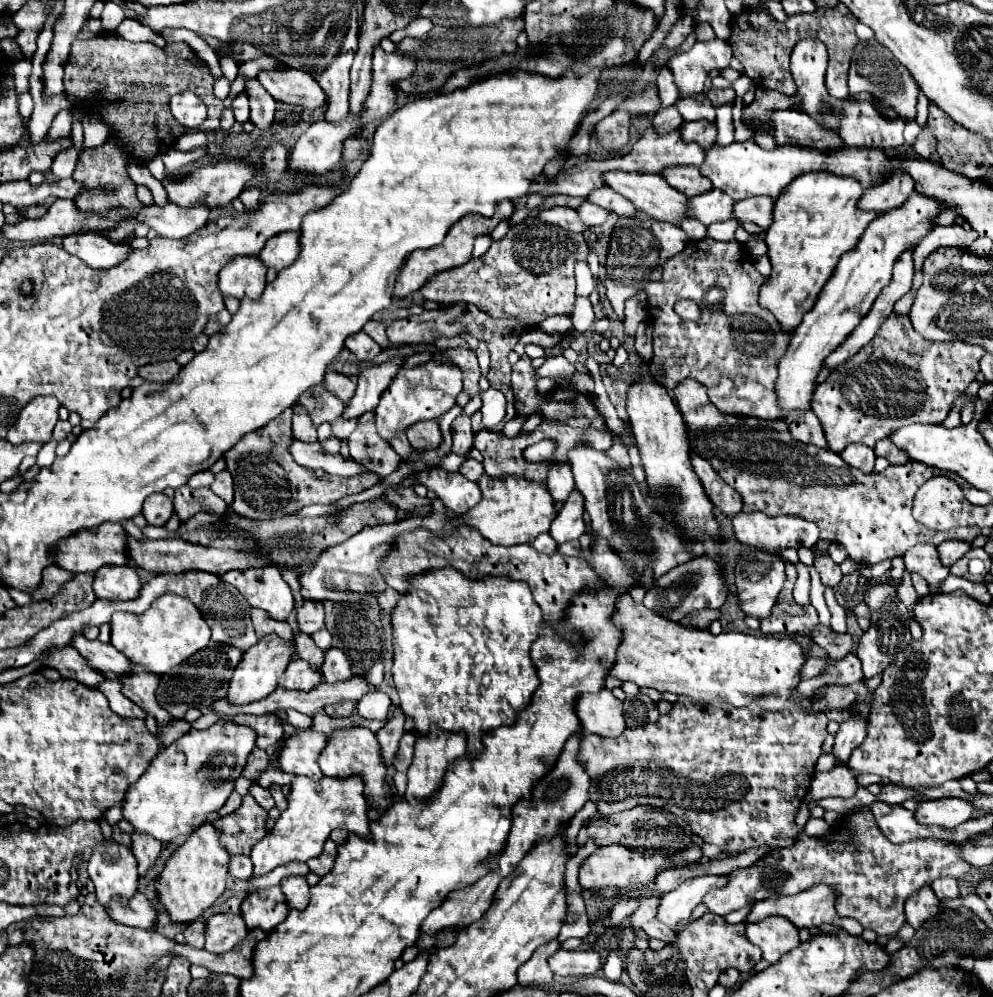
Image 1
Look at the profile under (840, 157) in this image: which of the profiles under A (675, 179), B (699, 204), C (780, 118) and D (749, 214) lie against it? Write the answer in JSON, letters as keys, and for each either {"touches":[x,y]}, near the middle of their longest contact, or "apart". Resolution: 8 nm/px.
{"A":{"touches":[705,177]},"B":{"touches":[725,193]},"C":{"touches":[811,148]},"D":{"touches":[755,196]}}

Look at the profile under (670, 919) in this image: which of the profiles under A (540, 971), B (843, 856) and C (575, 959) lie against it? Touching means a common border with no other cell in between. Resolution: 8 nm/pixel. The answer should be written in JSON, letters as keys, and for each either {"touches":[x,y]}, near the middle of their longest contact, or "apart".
{"A":"apart","B":{"touches":[715,888]},"C":"apart"}

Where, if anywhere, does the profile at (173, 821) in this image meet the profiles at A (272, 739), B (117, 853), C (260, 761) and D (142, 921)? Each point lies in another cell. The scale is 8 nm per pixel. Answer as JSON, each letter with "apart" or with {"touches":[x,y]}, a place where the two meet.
{"A":{"touches":[249,727]},"B":"apart","C":{"touches":[246,760]},"D":"apart"}

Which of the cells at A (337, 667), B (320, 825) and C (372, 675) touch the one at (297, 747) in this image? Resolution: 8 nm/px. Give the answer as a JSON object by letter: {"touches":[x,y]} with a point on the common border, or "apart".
{"A":"apart","B":{"touches":[309,777]},"C":"apart"}

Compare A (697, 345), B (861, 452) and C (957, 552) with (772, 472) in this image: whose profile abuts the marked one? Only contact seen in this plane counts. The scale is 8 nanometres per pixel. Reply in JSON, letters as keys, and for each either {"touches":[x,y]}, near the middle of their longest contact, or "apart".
{"A":{"touches":[715,405]},"B":{"touches":[853,466]},"C":{"touches":[947,540]}}

